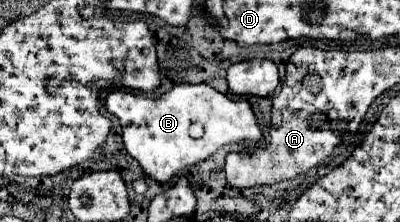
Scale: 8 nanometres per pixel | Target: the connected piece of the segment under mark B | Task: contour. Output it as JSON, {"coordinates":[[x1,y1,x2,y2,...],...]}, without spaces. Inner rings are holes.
{"coordinates":[[179,84,157,98,111,92,105,100,105,108,119,118,127,152,141,164,145,174,159,184,165,184,185,168,207,160,225,144,261,140,261,128,251,104,247,100,231,100,209,84],[195,122,203,126,201,138,189,134,189,128]]}

